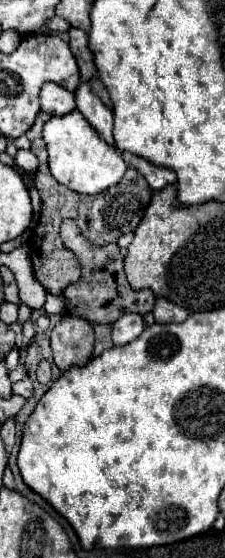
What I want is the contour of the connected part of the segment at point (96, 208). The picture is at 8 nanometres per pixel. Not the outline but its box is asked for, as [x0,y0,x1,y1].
[29,138,151,296]

